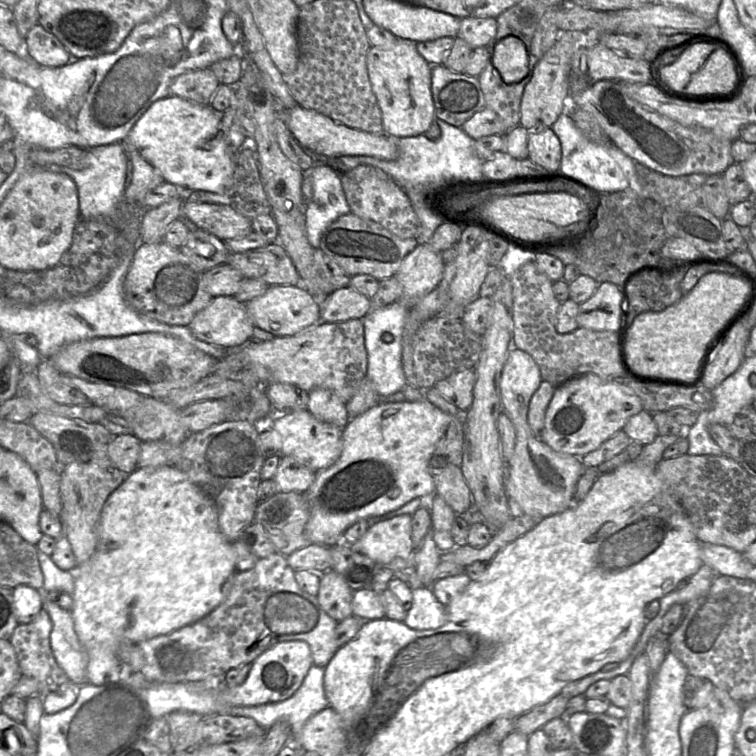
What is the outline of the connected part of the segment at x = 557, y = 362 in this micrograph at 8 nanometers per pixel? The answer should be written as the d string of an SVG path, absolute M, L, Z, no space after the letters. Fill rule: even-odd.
M534 260L522 265L510 277L513 287L513 339L518 349L530 354L538 364L541 377L553 386L583 374L595 374L602 378L629 380L623 363L615 331L596 331L583 327L560 334L556 329L557 314L561 303L553 292L553 284L542 273Z

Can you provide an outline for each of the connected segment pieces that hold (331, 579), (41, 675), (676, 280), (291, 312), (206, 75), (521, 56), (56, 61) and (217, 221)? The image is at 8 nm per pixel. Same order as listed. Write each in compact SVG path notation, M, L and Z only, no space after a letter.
M333 570L319 574L321 574L321 579L317 599L325 612L337 622L342 622L353 615L354 591L344 577Z
M42 608L32 622L19 624L9 640L15 650L23 676L34 678L38 681L39 694L37 696L40 697L44 697L56 691L61 685L70 682L64 670L58 665L53 654L50 643L51 630L51 619Z
M693 265L671 271L643 271L625 285L628 298L627 323L648 311L662 311L682 298L682 281Z
M271 285L261 296L245 304L254 325L275 337L292 336L321 321L320 302L301 285Z
M210 68L182 74L170 85L171 95L208 106L220 83Z
M515 36L501 39L491 58L505 83L521 81L528 73L528 53L522 40Z
M39 23L35 25L24 38L25 56L32 59L38 65L44 67L62 67L71 61L79 59L74 58L65 46L52 33L46 31Z
M184 201L181 208L182 216L188 219L193 227L205 230L222 241L244 237L252 231L252 220L228 205Z

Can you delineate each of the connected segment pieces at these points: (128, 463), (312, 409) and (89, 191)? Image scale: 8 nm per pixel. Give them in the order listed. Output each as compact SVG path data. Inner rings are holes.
M133 434L115 435L107 447L112 463L123 472L132 473L138 467L141 441Z
M314 388L308 392L307 410L318 420L344 429L351 417L345 403L330 389Z
M121 142L89 148L86 167L73 169L78 172L70 176L78 190L80 218L110 217L122 201L126 186L128 157Z

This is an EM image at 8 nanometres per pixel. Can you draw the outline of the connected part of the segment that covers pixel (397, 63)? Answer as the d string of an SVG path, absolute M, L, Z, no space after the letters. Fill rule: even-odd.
M397 39L396 42L371 46L366 65L369 81L382 114L384 133L395 137L424 134L436 119L431 92L432 66L419 54L416 43Z

